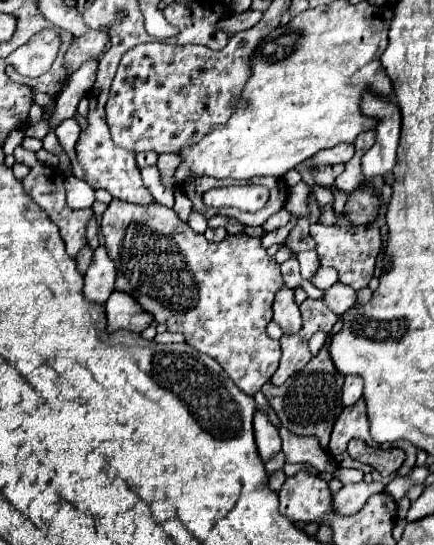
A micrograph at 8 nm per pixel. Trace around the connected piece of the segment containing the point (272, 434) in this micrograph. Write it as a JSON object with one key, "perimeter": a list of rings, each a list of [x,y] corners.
{"perimeter":[[[257,411],[255,415],[255,441],[257,441],[257,449],[263,461],[271,459],[275,453],[281,451],[281,437],[279,437],[279,429],[267,419],[267,415],[263,415],[261,411]]]}

